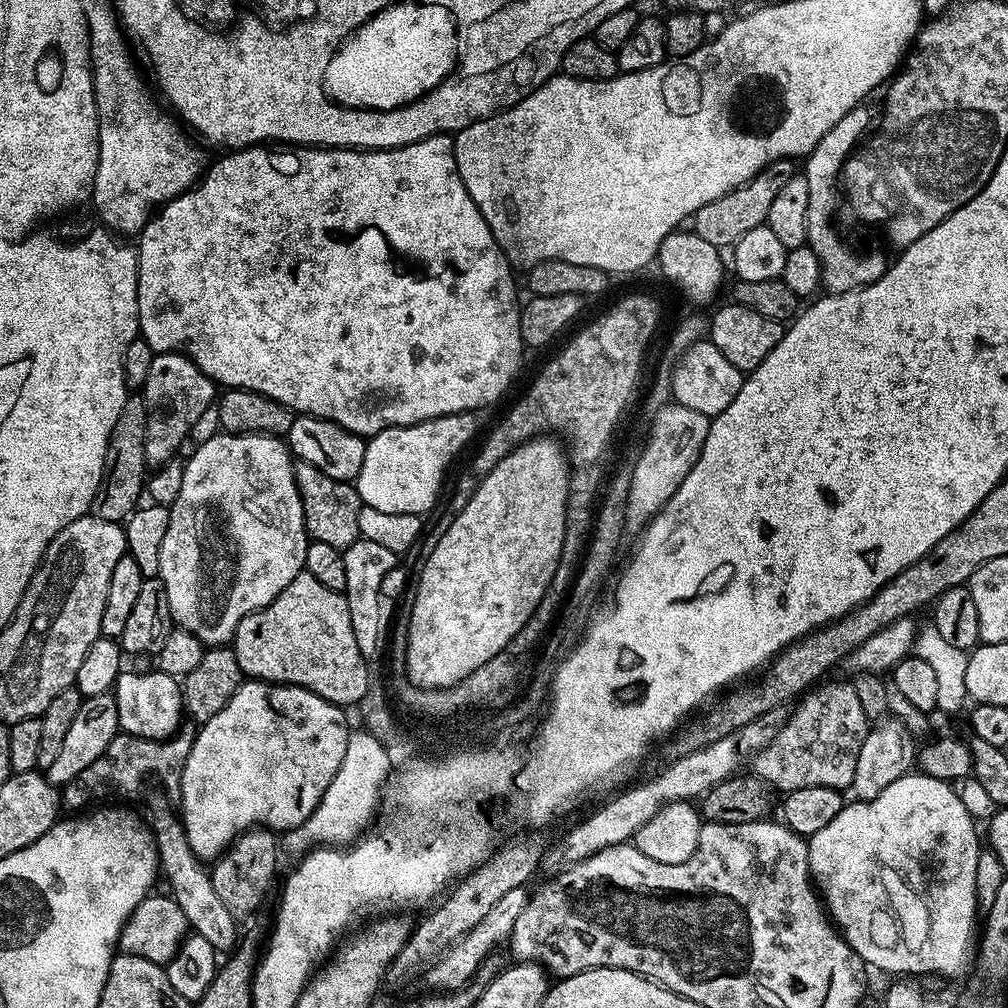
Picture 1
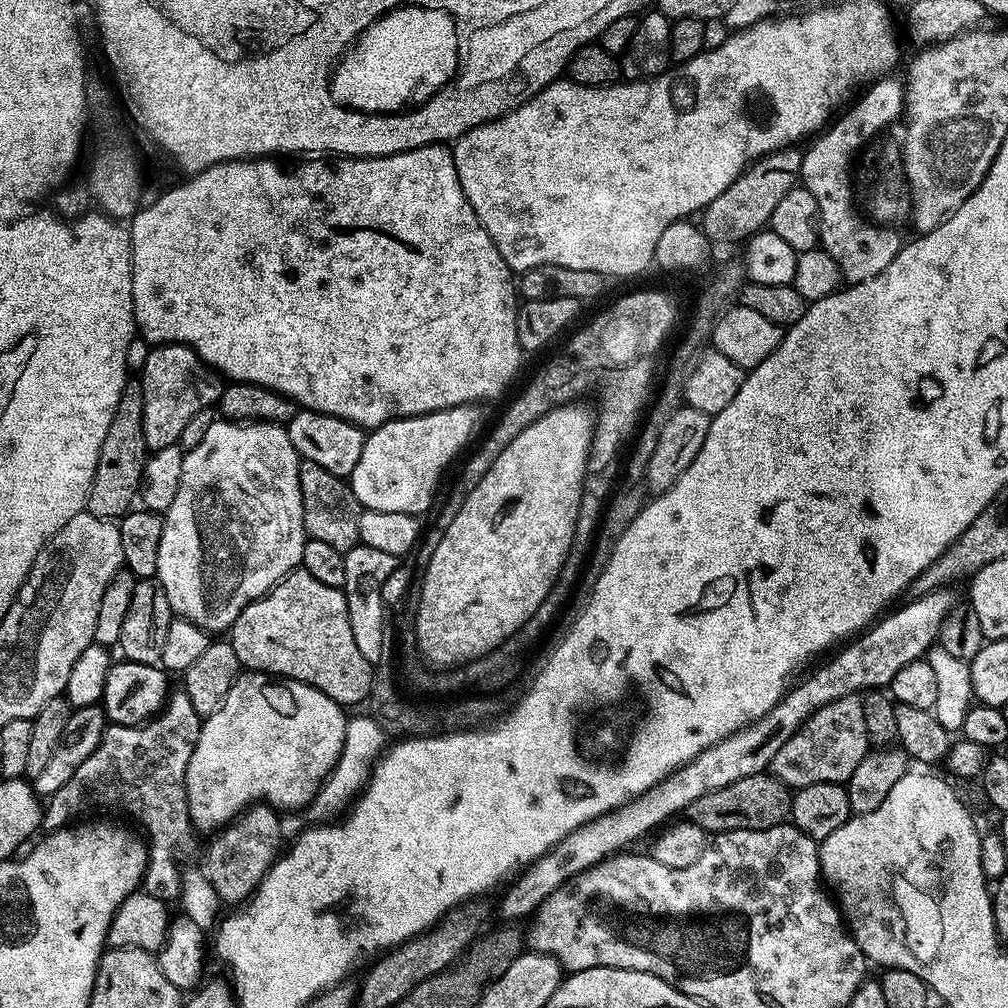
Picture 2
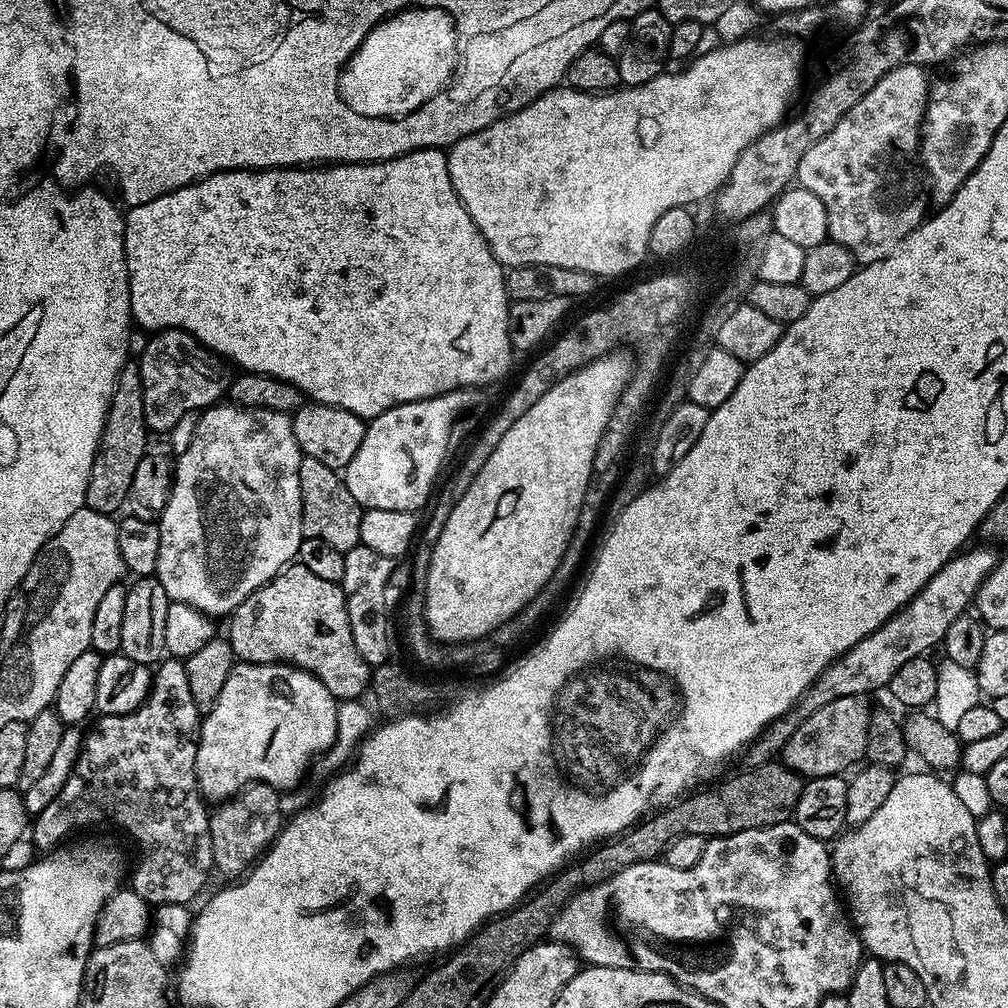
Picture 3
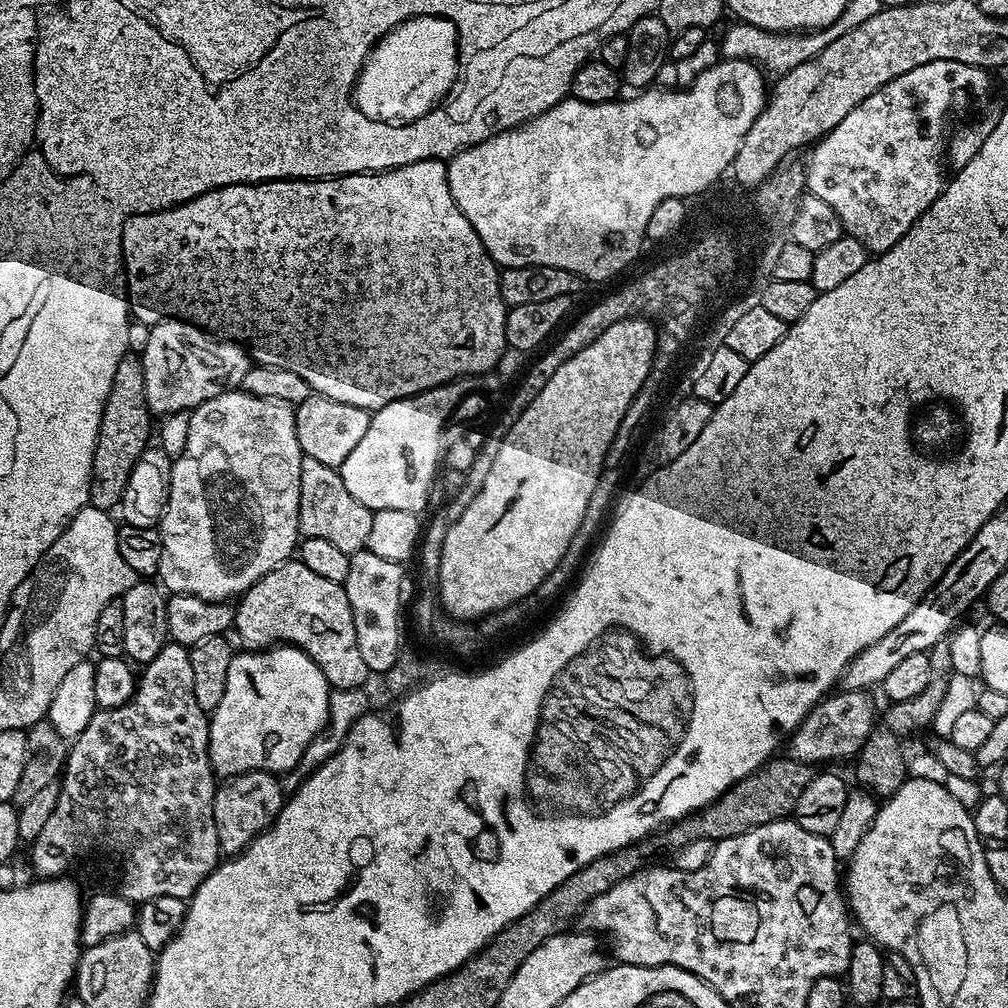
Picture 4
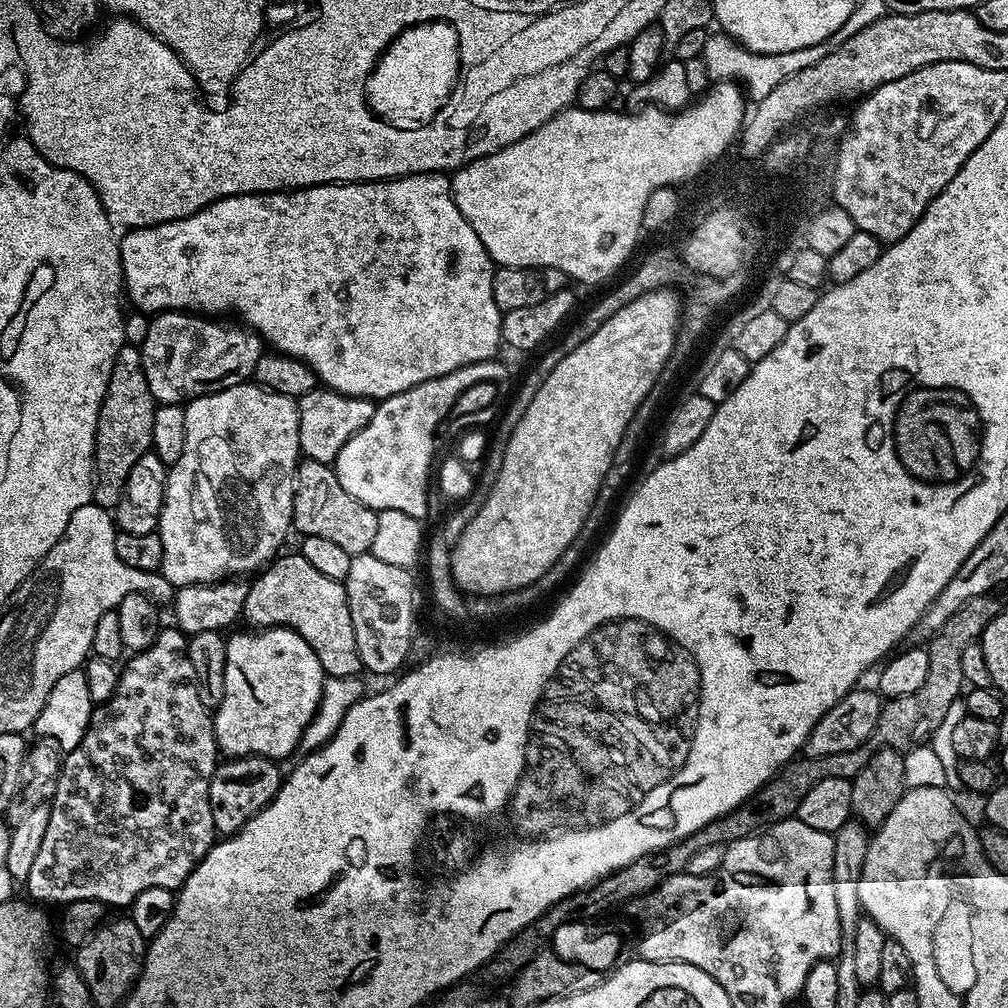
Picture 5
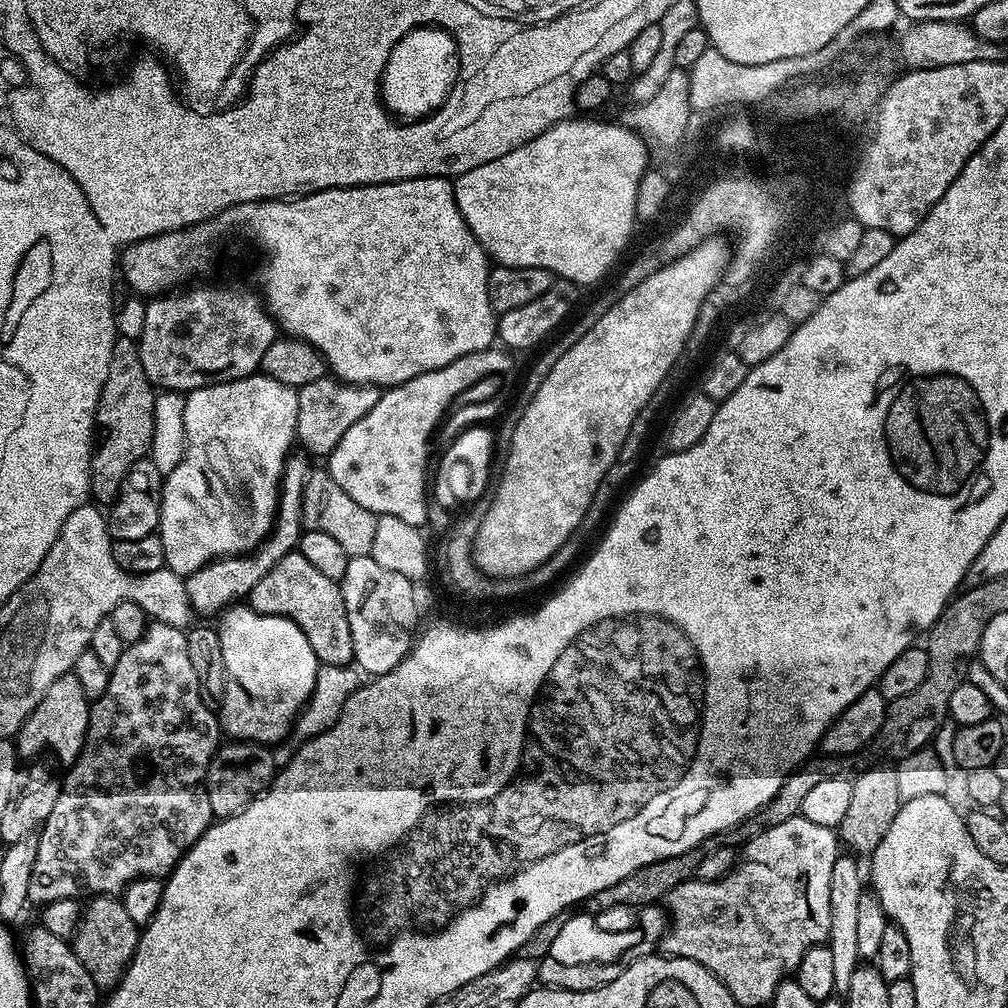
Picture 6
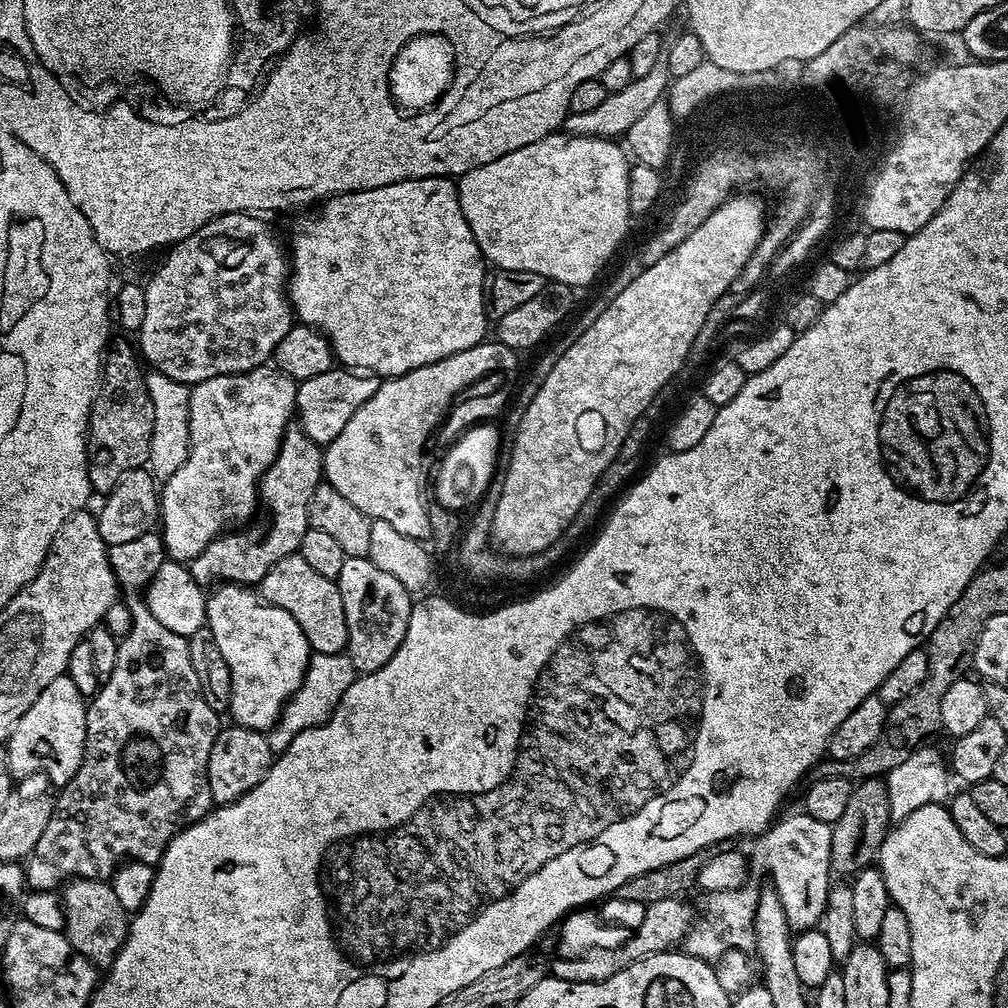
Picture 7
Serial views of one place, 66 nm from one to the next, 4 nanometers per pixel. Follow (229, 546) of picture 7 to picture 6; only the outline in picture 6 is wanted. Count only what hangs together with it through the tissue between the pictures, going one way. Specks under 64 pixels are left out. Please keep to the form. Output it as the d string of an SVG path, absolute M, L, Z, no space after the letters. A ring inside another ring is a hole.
M304 454L289 455L284 464L284 477L280 480L280 501L276 504L276 522L266 539L250 554L242 556L221 556L206 566L194 570L184 577L186 598L190 598L190 606L197 617L219 617L220 613L233 604L243 601L254 590L254 585L262 579L286 554L297 551L300 533L305 531L300 507L302 506L302 490L310 471L309 457Z

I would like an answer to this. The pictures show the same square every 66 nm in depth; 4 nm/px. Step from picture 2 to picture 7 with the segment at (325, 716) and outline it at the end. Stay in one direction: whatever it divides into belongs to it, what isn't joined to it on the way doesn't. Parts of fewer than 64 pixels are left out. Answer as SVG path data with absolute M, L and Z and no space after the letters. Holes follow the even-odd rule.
M223 583L207 597L206 627L214 634L226 666L230 666L230 702L227 715L243 728L267 733L276 724L285 704L302 686L310 649L302 626L286 614L265 604L251 587Z

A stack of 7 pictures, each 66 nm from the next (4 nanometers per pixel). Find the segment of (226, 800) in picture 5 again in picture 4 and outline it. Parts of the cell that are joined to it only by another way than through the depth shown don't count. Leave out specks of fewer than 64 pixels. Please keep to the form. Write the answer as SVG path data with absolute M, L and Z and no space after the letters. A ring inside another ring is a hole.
M243 772L237 776L229 776L219 781L214 794L214 826L218 826L218 842L220 851L231 858L250 846L254 838L258 838L276 821L276 815L284 809L286 791L280 785L281 777L271 772Z

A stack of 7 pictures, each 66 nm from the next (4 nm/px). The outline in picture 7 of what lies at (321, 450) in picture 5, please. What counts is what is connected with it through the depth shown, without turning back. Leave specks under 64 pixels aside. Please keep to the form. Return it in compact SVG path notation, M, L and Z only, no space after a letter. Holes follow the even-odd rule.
M333 366L325 373L299 381L296 385L296 410L294 413L298 427L315 444L327 446L330 442L334 442L334 438L338 438L338 434L342 434L342 430L348 425L350 418L354 418L354 414L358 414L358 410L362 406L366 406L366 402L370 402L370 398L374 398L374 394L380 389L381 383L381 377L371 372L361 372L343 366Z

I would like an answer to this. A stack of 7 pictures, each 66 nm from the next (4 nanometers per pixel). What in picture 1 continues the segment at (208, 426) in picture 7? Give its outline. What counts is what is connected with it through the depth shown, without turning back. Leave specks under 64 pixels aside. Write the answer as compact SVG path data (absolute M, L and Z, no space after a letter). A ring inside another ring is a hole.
M217 431L217 436L204 440L192 452L189 460L183 461L184 473L182 474L181 489L178 490L177 498L170 505L168 514L168 525L166 526L166 538L162 538L162 554L160 555L159 579L166 586L166 602L170 602L170 614L172 615L175 627L184 628L194 634L206 646L224 646L236 635L238 622L246 618L246 614L264 608L300 572L305 571L306 550L310 543L308 531L304 528L304 511L300 501L300 491L296 488L296 479L292 473L294 457L285 441L279 435L267 432L227 432Z

